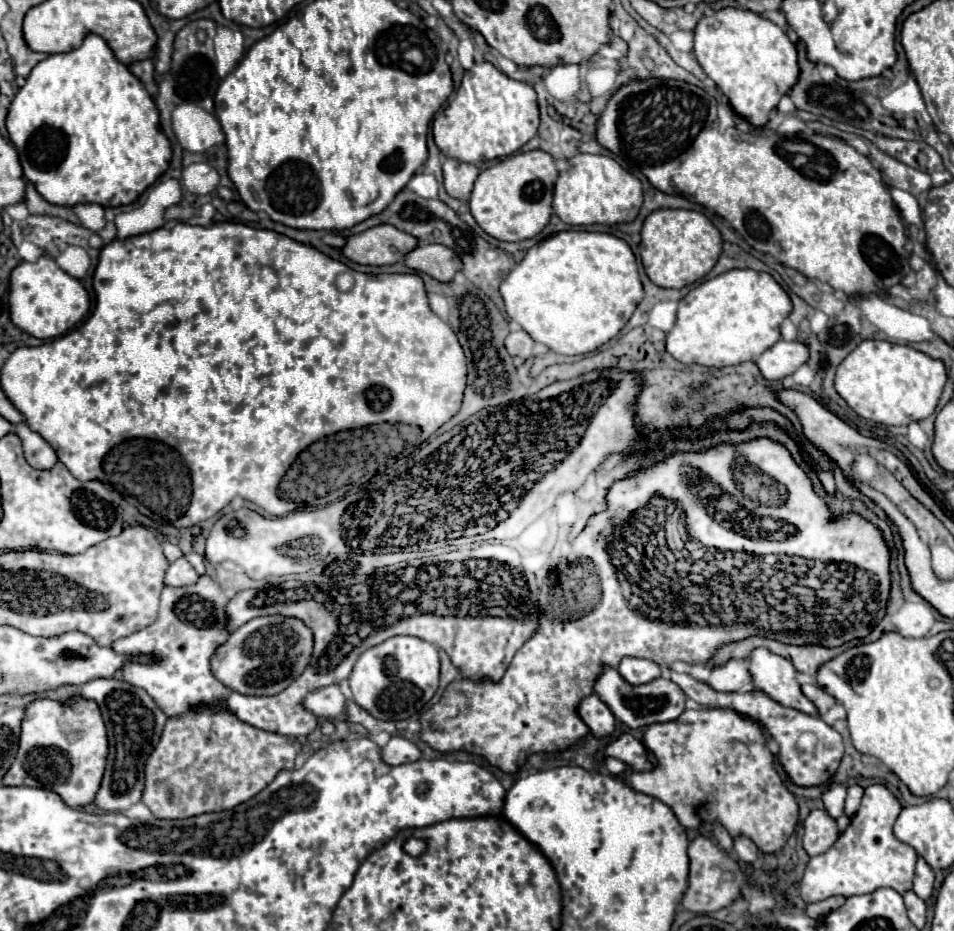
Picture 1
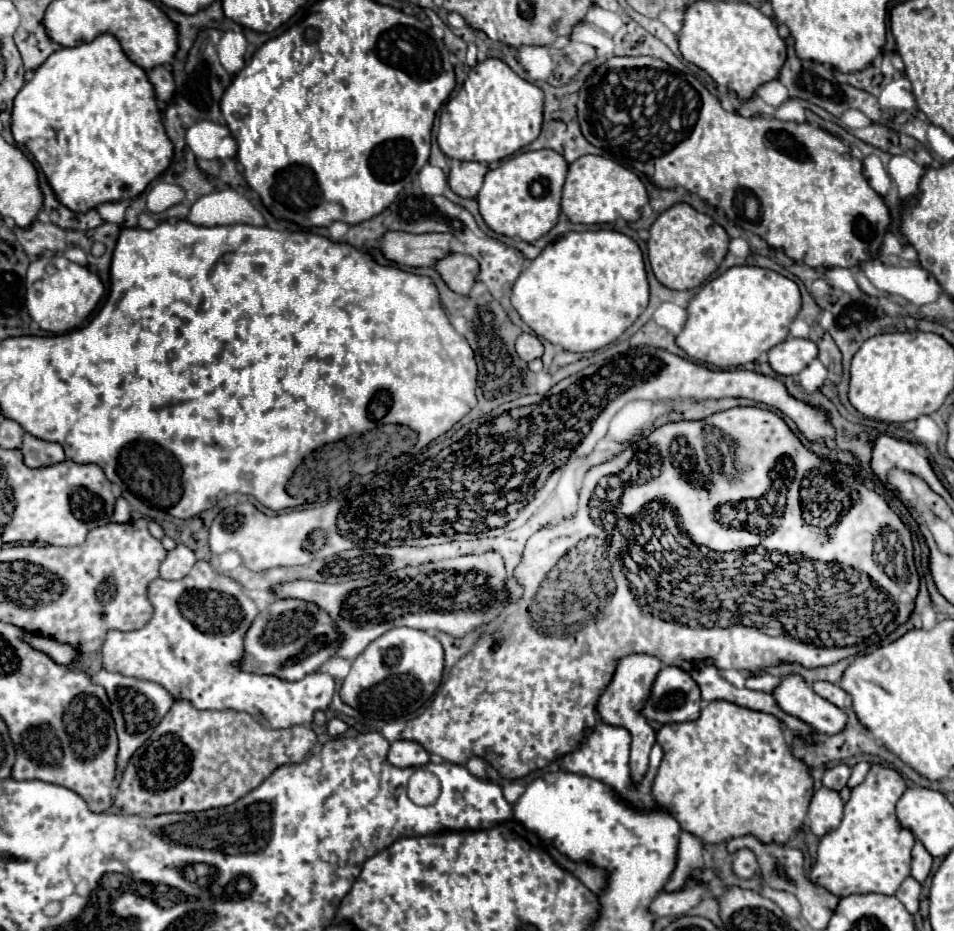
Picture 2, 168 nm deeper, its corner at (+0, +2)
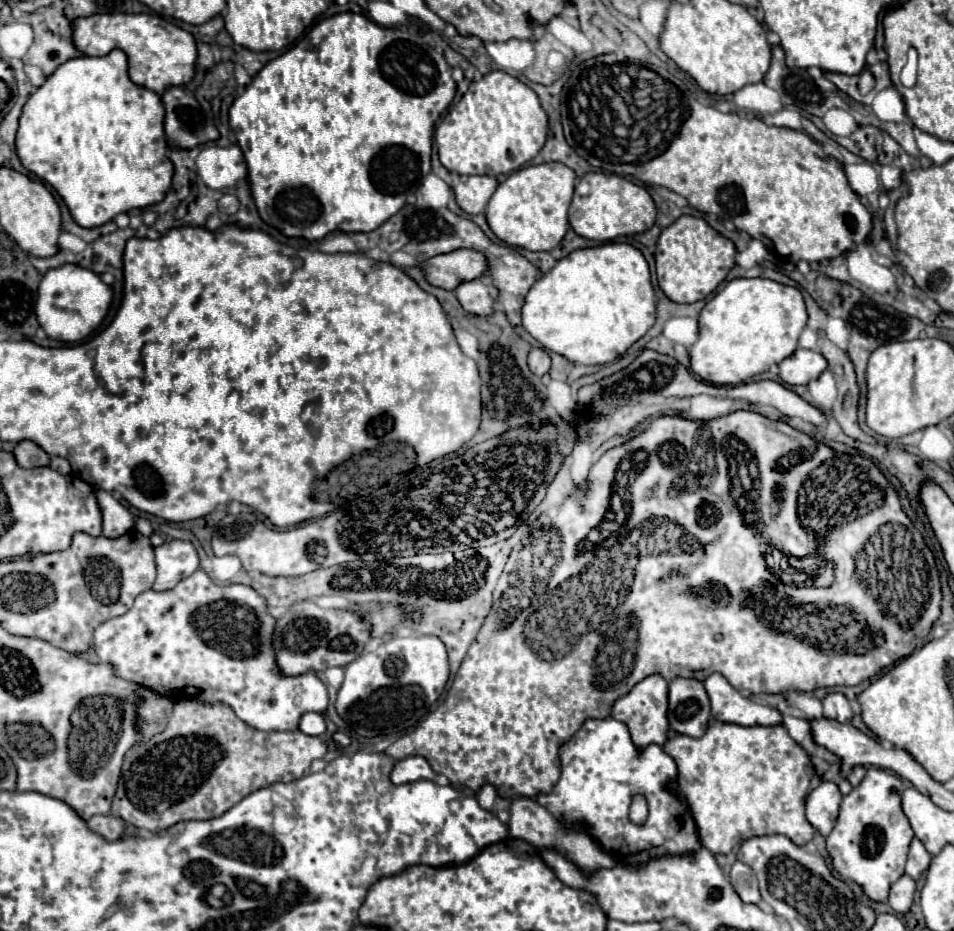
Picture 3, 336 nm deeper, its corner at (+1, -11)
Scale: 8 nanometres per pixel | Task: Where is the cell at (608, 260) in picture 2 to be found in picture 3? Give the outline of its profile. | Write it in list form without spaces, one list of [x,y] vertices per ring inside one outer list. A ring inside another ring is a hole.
[[[603,243],[599,247],[577,249],[561,259],[527,293],[523,305],[523,327],[549,351],[581,365],[603,365],[623,355],[655,323],[655,291],[649,265],[639,249],[627,243]]]

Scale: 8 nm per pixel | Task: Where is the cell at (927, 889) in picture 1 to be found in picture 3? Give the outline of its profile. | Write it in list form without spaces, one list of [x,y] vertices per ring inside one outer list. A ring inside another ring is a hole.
[[[915,837],[911,841],[911,849],[909,849],[909,857],[907,857],[907,867],[905,867],[905,873],[911,875],[913,879],[917,879],[923,871],[927,871],[931,863],[931,855],[927,853],[925,845]]]

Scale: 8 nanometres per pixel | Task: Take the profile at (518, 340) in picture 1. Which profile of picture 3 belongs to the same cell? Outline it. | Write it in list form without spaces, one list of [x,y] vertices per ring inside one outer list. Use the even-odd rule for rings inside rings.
[[[531,349],[529,353],[529,369],[537,375],[543,377],[551,369],[551,357],[543,349]]]

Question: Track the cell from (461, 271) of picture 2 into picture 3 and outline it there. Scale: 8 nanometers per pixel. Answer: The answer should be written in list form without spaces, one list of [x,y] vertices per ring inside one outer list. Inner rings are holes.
[[[481,279],[469,281],[469,283],[461,283],[457,289],[457,299],[463,305],[463,309],[467,313],[479,315],[479,317],[487,317],[493,315],[493,303],[497,301],[497,287],[489,281],[489,285],[485,285]]]

